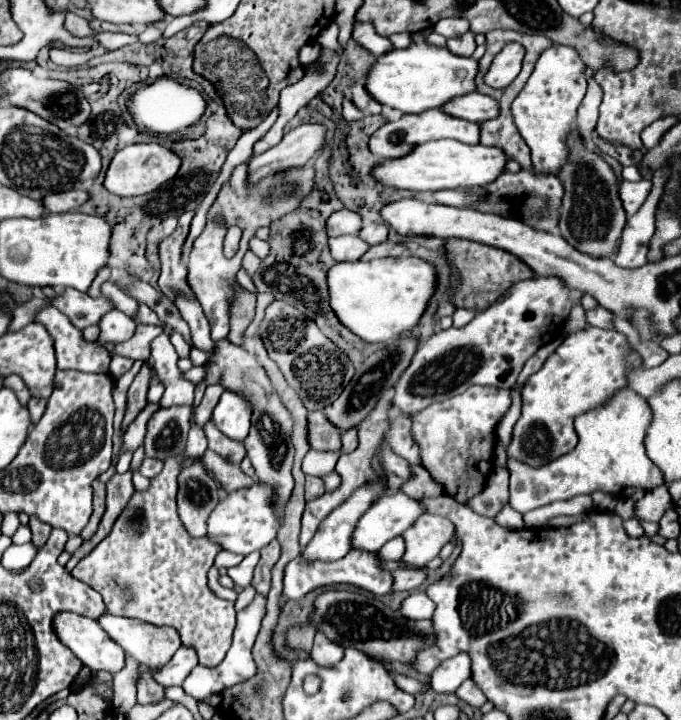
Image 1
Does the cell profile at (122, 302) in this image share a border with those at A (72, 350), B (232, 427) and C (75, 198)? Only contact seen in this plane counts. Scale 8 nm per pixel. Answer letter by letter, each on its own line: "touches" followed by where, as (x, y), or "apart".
A: apart
B: apart
C: apart

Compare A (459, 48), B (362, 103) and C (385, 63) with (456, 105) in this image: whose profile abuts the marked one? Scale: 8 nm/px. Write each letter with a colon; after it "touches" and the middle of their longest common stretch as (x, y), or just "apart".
A: apart
B: apart
C: touches (455, 97)

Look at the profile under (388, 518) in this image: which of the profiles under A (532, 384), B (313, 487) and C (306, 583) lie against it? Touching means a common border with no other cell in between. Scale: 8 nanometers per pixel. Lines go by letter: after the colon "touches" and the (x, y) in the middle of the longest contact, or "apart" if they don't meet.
A: apart
B: apart
C: touches (365, 550)

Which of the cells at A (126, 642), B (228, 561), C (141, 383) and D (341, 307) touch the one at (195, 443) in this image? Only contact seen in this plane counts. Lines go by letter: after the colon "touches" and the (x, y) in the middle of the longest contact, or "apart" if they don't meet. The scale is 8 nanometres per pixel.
A: touches (149, 623)
B: touches (215, 557)
C: apart
D: apart

